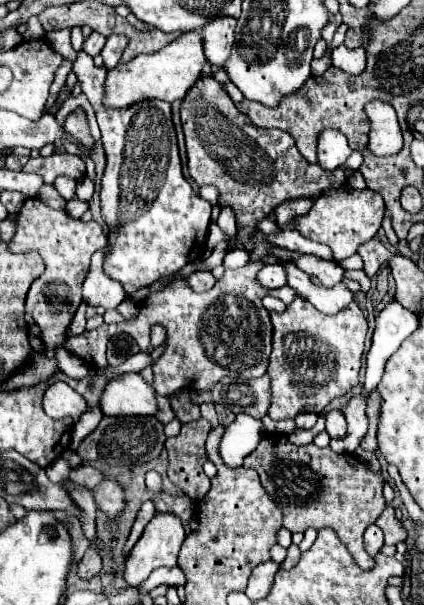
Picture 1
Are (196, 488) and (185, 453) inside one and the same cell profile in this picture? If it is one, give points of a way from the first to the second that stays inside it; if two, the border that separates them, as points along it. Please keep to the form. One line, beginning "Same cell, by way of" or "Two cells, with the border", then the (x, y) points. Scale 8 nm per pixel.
Same cell, by way of (188, 471)

